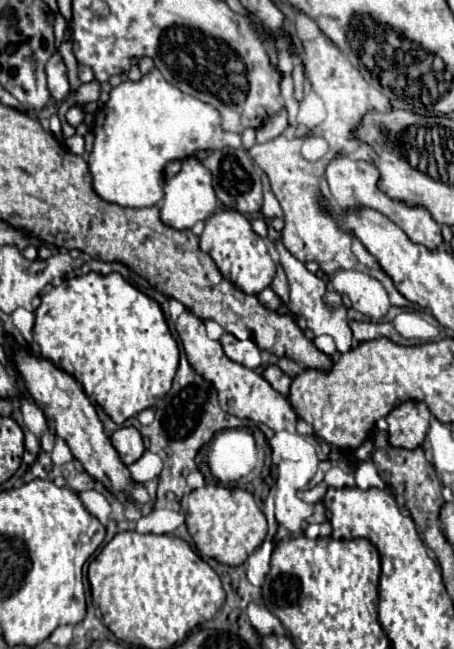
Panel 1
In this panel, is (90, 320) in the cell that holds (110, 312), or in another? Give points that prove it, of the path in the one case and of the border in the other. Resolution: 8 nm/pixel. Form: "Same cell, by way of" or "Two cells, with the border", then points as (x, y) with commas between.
Same cell, by way of (102, 324)

